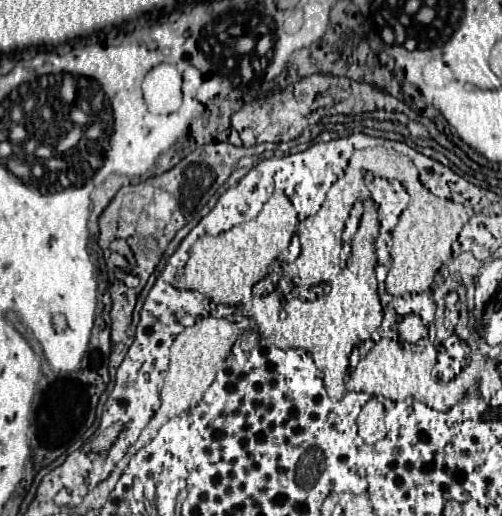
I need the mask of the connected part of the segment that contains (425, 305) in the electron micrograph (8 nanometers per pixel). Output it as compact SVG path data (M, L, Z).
M429 291L421 294L411 295L407 298L407 308L409 312L415 312L426 326L429 326L435 320L436 305L430 299Z

